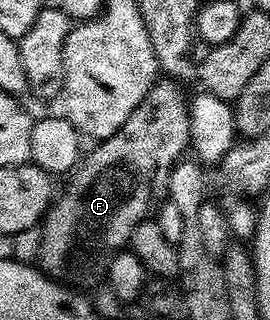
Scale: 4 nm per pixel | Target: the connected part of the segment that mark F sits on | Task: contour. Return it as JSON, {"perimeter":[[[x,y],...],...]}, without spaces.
{"perimeter":[[[157,81],[149,89],[149,93],[141,101],[141,105],[137,105],[137,109],[133,109],[133,113],[129,113],[129,121],[125,121],[125,125],[121,125],[121,129],[117,129],[115,135],[110,135],[108,139],[96,142],[91,152],[82,156],[81,162],[76,166],[73,174],[70,176],[71,184],[63,191],[63,196],[56,198],[52,202],[51,207],[41,224],[41,232],[43,231],[43,240],[39,243],[39,260],[38,266],[46,271],[48,275],[62,281],[64,284],[70,285],[75,289],[87,289],[83,287],[95,287],[99,282],[103,283],[108,278],[110,263],[116,254],[122,252],[124,248],[131,242],[131,234],[133,229],[137,229],[137,225],[148,218],[167,199],[167,182],[169,181],[169,173],[180,159],[184,158],[185,152],[188,150],[191,142],[191,108],[189,106],[188,96],[183,96],[183,91],[178,82],[175,81]]]}

